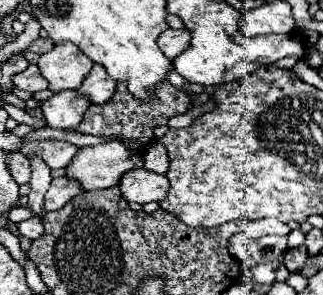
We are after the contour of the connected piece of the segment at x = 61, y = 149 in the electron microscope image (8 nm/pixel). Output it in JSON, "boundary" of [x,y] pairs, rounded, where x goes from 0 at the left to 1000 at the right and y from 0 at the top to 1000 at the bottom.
{"boundary":[[[146,475],[115,488],[71,488],[65,515],[84,529],[96,515],[127,515],[133,542],[152,556],[158,576],[183,576],[183,569],[207,569],[214,549],[226,542],[226,529],[238,522],[245,502],[226,502],[226,488],[201,488],[201,481],[176,481],[176,475]]]}

